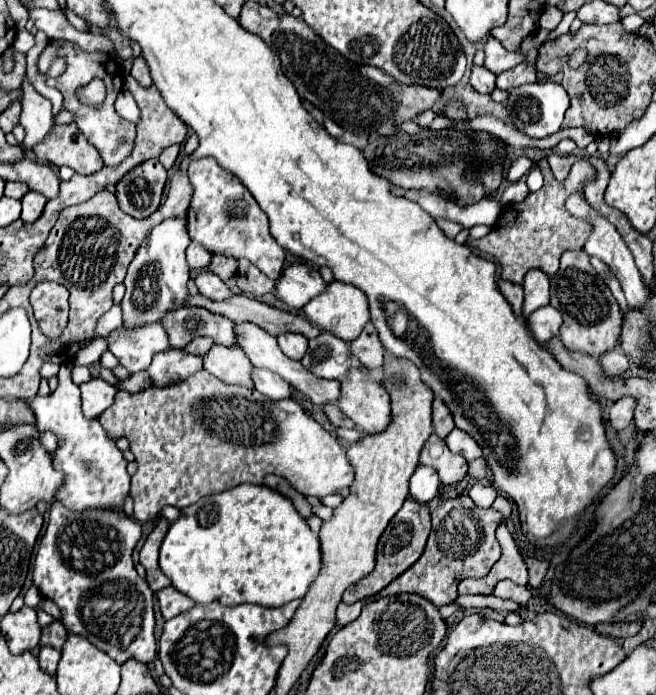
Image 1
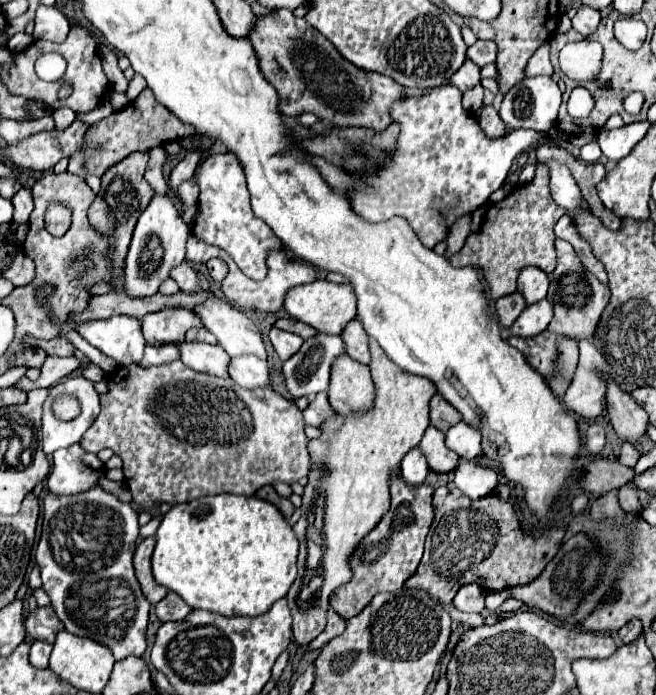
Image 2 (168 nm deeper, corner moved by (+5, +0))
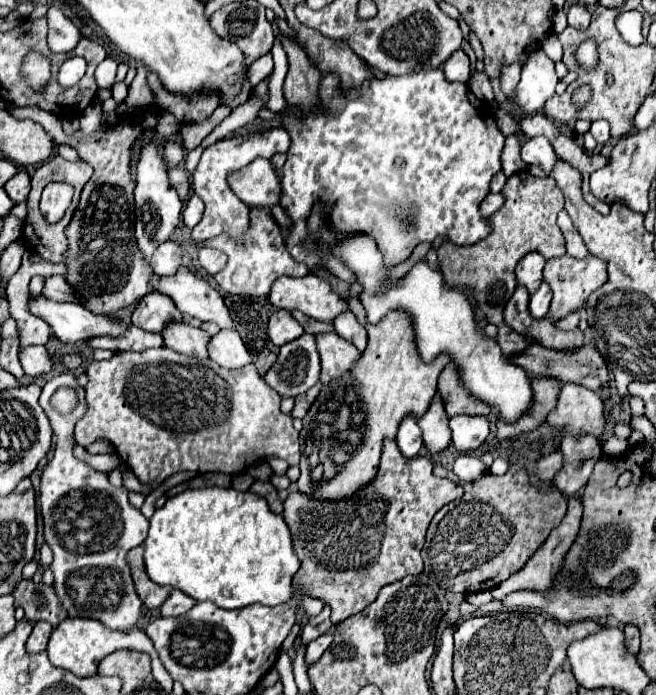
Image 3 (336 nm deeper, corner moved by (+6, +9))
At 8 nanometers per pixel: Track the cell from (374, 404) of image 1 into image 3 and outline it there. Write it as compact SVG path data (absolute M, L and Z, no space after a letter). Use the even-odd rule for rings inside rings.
M336 333L318 335L318 353L322 359L322 385L328 385L332 379L348 373L362 353L344 337Z

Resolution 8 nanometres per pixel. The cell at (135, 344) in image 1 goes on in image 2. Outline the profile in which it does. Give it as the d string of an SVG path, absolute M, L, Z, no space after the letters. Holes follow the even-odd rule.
M115 316L107 320L93 320L75 324L75 332L103 354L115 358L119 366L139 362L145 348L141 322L131 316Z

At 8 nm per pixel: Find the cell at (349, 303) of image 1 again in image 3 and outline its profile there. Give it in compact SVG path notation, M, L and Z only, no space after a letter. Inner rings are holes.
M316 273L306 277L282 277L274 281L268 299L278 309L298 309L304 315L326 323L332 323L342 311L348 309L346 301L332 291L326 279Z

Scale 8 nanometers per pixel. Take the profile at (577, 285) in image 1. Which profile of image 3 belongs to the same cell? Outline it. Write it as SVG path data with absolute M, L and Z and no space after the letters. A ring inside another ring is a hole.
M562 255L558 259L548 259L548 263L544 267L544 281L550 285L550 289L554 293L554 299L550 305L550 317L554 321L558 321L558 319L566 317L568 313L584 309L588 297L596 289L600 289L606 283L606 279L608 279L606 277L606 263L598 257L588 255L586 259L576 259L570 255Z

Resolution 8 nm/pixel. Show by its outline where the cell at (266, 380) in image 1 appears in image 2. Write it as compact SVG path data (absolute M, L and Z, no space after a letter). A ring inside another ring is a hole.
M243 354L239 358L231 358L229 376L243 388L257 388L269 384L269 368L267 362L255 358L253 354Z

